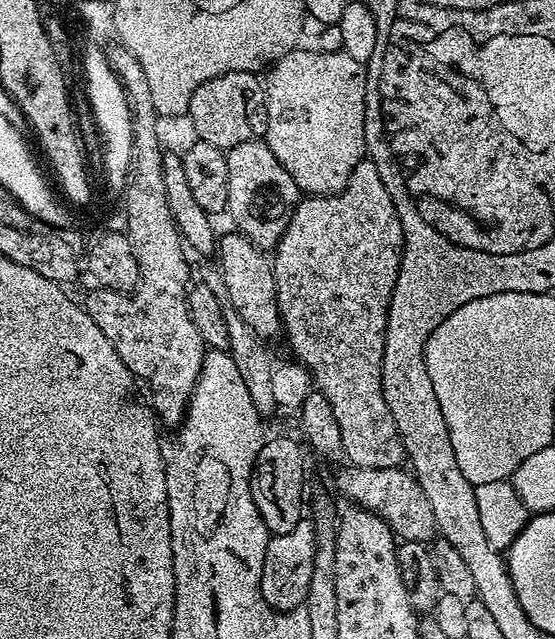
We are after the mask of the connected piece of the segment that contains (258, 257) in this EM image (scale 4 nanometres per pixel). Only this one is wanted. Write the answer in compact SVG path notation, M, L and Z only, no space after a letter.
M231 233L217 240L216 260L218 267L222 270L222 283L226 286L225 298L228 303L236 309L236 313L256 332L260 338L270 341L274 334L283 330L282 317L278 313L278 294L276 293L276 277L274 276L274 264L271 256L261 247L257 247L252 241L248 241L243 235Z

